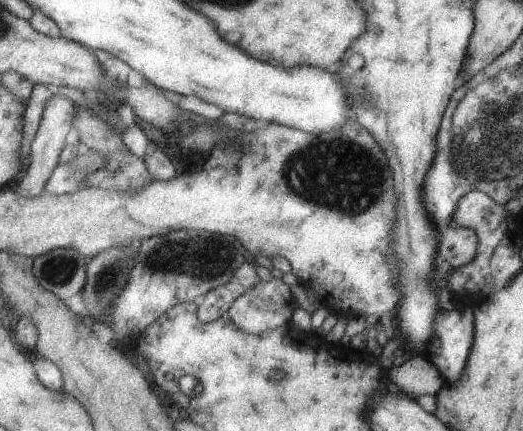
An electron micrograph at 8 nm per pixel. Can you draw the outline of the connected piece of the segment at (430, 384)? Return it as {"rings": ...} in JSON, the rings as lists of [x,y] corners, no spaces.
{"rings":[[[425,355],[398,362],[396,366],[390,367],[388,374],[400,391],[416,400],[422,395],[435,396],[444,382],[440,371]]]}

